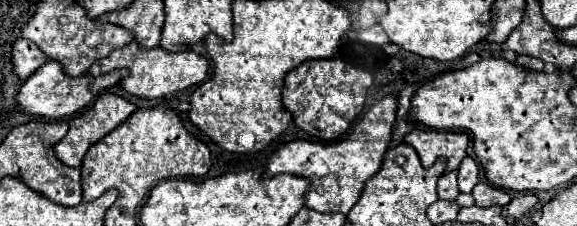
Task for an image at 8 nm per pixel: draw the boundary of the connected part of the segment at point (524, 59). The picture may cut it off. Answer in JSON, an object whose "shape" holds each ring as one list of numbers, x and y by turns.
{"shape":[[519,55,517,57,517,65,529,69,529,71,543,71,545,69,545,63,541,63,541,59,533,59,529,55]]}

